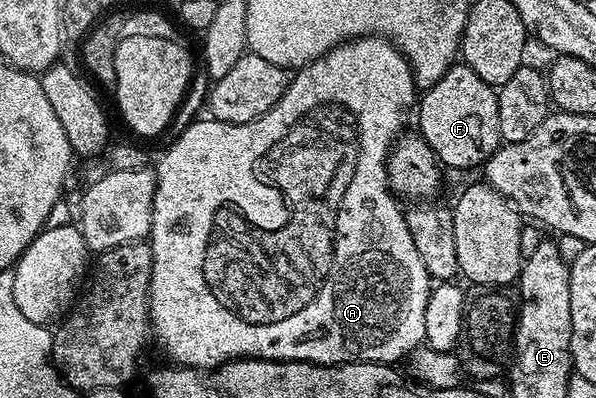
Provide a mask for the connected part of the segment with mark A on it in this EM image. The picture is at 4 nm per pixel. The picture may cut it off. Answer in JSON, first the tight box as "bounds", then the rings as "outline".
{"bounds":[148,37,431,369],"outline":[[[362,37],[352,41],[338,43],[336,47],[330,49],[326,55],[316,59],[314,63],[308,63],[300,68],[290,78],[289,86],[272,105],[266,106],[258,114],[256,119],[249,123],[224,123],[212,117],[204,117],[198,123],[193,123],[185,132],[181,139],[177,139],[173,144],[169,143],[165,147],[167,157],[165,162],[169,170],[165,174],[165,190],[159,194],[160,202],[181,203],[181,223],[161,223],[154,222],[148,238],[151,240],[153,248],[153,276],[149,282],[149,321],[152,334],[155,336],[155,343],[162,347],[170,355],[174,364],[183,367],[195,367],[198,369],[212,369],[220,367],[222,363],[229,362],[230,359],[276,359],[282,363],[311,363],[322,367],[335,367],[338,363],[383,363],[393,365],[396,359],[404,360],[409,352],[425,343],[425,310],[429,300],[431,290],[431,280],[427,269],[423,265],[423,257],[419,257],[419,249],[415,249],[415,241],[411,241],[411,229],[407,229],[405,211],[397,208],[398,200],[389,189],[389,174],[385,168],[389,158],[389,150],[397,141],[397,136],[402,134],[405,123],[405,111],[412,112],[415,107],[415,100],[418,98],[419,88],[413,81],[413,70],[409,67],[409,61],[393,46],[387,39],[380,37]]]}

